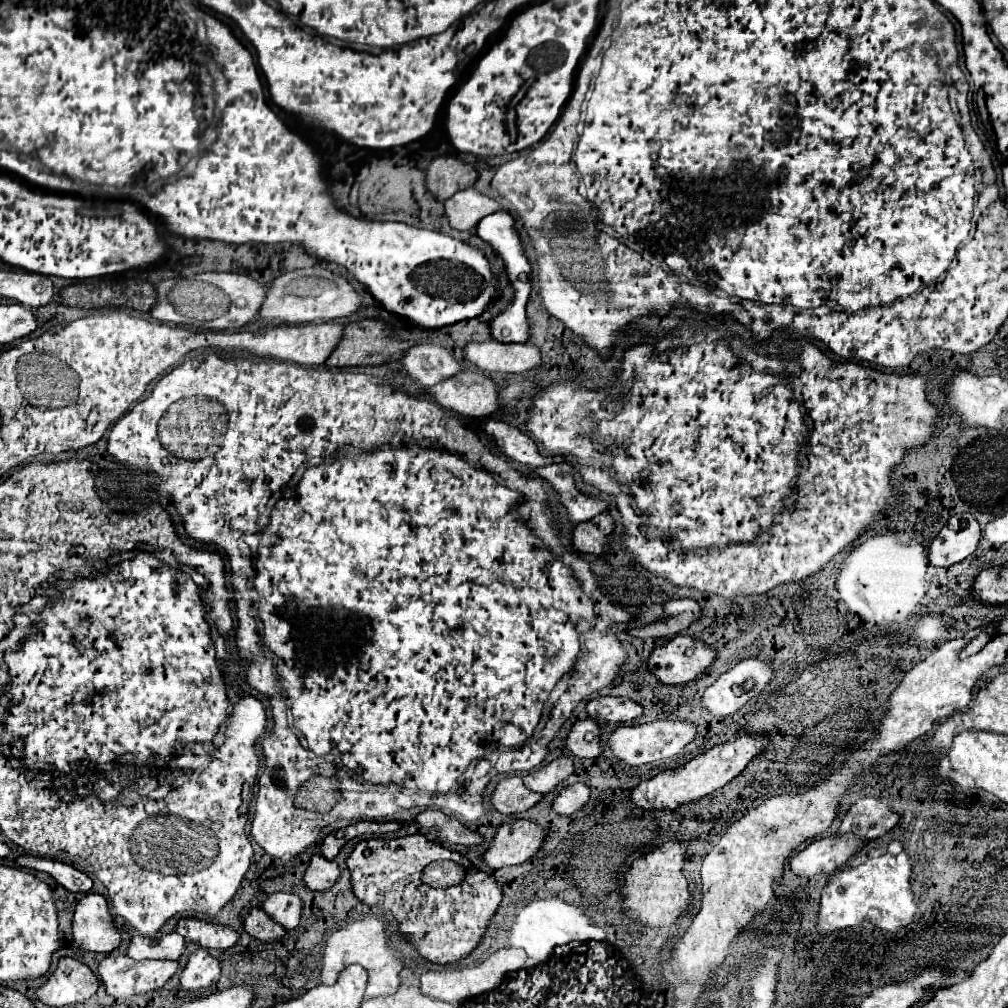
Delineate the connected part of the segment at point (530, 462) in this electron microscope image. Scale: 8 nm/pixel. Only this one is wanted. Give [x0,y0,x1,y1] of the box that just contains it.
[483,420,565,468]

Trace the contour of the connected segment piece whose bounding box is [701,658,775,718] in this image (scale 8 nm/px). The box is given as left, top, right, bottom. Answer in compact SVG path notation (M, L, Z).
M747 658L727 670L719 680L703 694L703 708L713 716L725 718L743 708L753 696L761 694L773 680L773 668L769 660Z

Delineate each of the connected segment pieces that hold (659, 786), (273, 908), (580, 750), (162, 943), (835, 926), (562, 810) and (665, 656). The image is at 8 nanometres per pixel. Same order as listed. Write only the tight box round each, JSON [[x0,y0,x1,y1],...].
[[631,736,767,808],[261,892,303,930],[565,718,601,758],[127,934,185,960],[817,852,917,936],[553,784,591,816],[649,636,715,684]]

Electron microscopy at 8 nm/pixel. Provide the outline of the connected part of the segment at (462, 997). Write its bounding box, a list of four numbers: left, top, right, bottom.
[421,948,525,1004]

